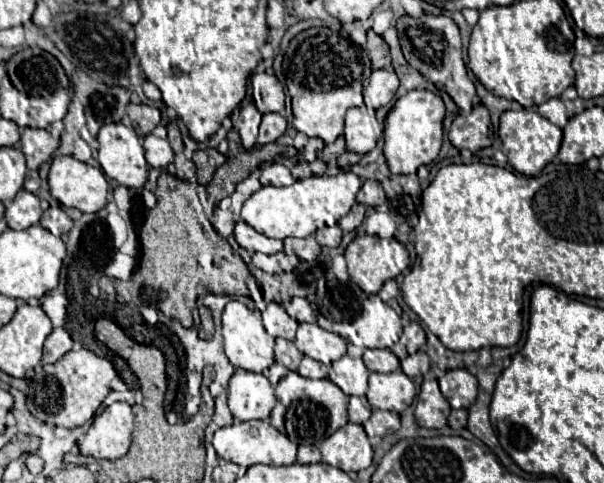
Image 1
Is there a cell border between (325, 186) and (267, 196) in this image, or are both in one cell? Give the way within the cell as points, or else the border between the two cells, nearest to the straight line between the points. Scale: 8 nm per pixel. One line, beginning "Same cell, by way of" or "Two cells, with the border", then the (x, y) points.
Same cell, by way of (274, 194)

